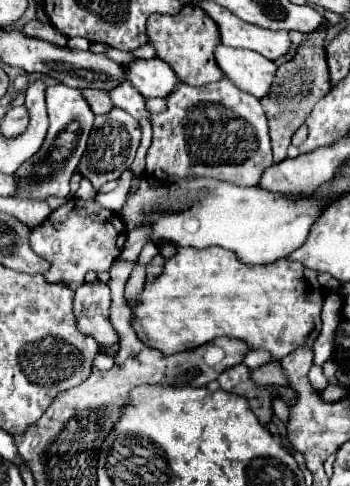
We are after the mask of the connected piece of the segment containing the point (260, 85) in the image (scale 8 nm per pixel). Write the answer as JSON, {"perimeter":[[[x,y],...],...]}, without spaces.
{"perimeter":[[[219,45],[215,49],[215,59],[227,79],[231,79],[241,91],[263,99],[269,93],[277,65],[269,59],[261,59],[255,51],[241,51],[233,47]]]}

